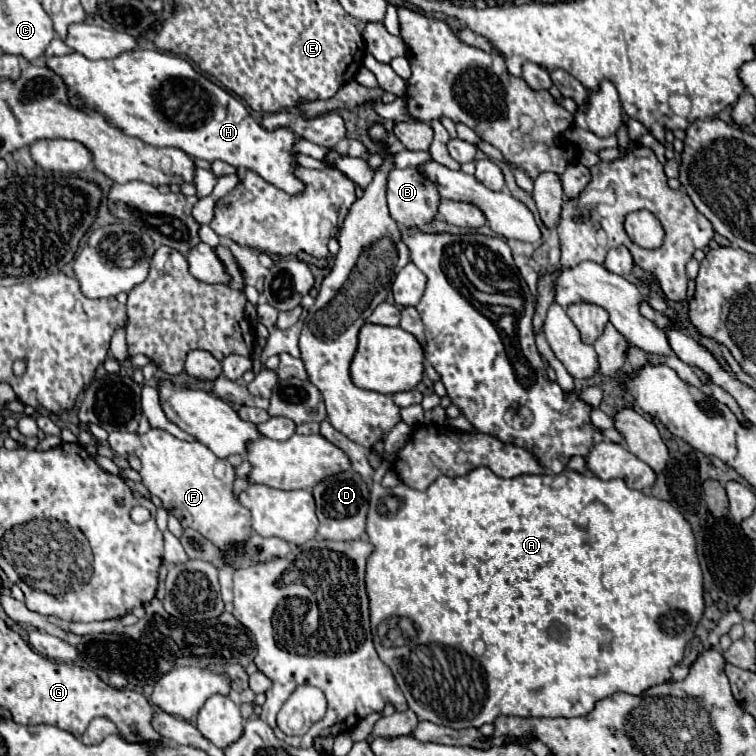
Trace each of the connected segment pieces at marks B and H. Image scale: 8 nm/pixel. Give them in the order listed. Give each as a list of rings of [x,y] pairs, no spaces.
[[[391,168],[387,176],[389,214],[399,226],[421,228],[437,216],[439,192],[415,168]]]
[[[133,50],[111,60],[89,60],[75,52],[55,56],[47,66],[65,80],[75,106],[85,104],[103,112],[111,124],[151,146],[175,146],[193,158],[223,160],[241,170],[255,170],[287,194],[301,194],[305,188],[293,172],[291,144],[295,134],[287,128],[275,132],[261,128],[243,102],[201,72],[193,72],[193,66],[181,56],[159,50]]]

